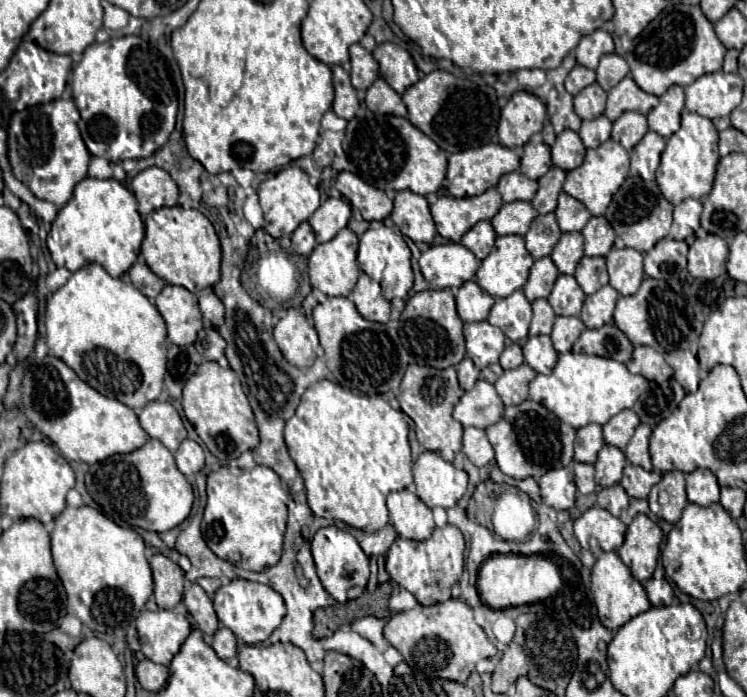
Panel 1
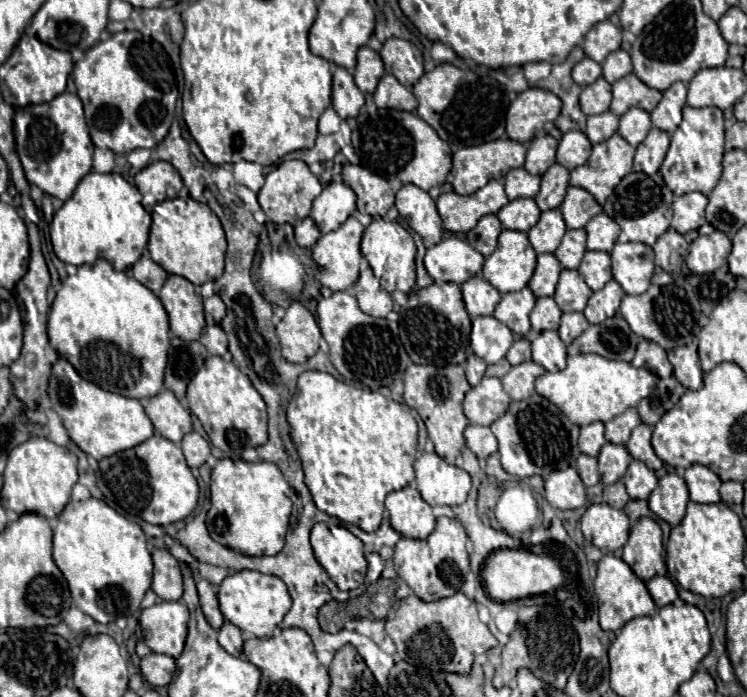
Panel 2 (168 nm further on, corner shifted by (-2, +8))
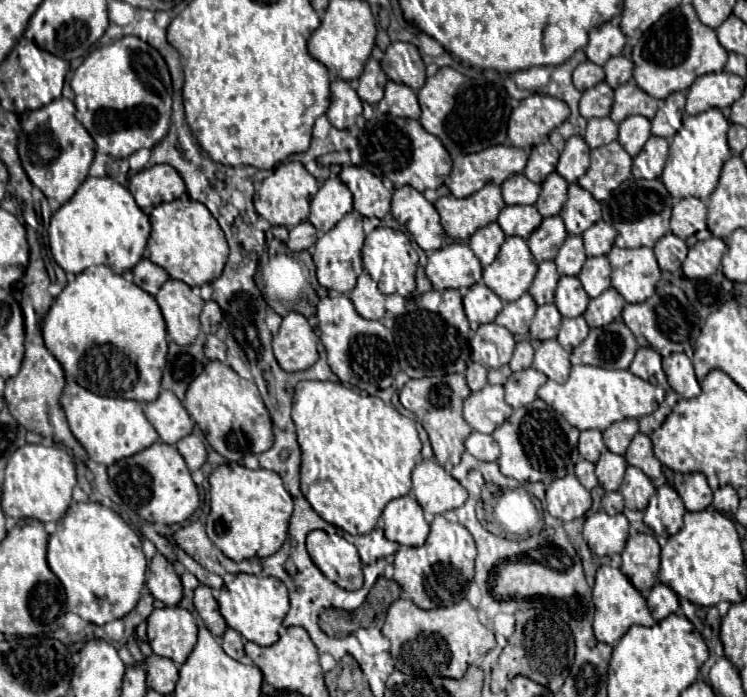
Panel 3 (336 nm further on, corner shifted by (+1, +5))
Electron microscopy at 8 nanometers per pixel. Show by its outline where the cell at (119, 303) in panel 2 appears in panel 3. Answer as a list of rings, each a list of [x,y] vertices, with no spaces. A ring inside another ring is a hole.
[[[91,266],[85,272],[77,274],[77,278],[63,288],[63,292],[53,300],[49,312],[43,320],[43,340],[45,340],[47,350],[61,362],[65,374],[75,378],[79,386],[83,386],[95,394],[127,398],[127,400],[137,400],[137,402],[151,402],[161,392],[161,374],[163,374],[163,364],[165,364],[165,356],[167,356],[167,330],[165,330],[165,320],[161,318],[161,310],[151,294],[145,294],[145,290],[141,290],[137,284],[127,281],[123,276],[115,274],[109,266]]]

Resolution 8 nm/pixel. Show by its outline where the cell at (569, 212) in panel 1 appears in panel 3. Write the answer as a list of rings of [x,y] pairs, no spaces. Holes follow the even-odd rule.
[[[571,184],[567,202],[561,210],[561,218],[563,218],[569,234],[583,234],[589,226],[593,226],[595,222],[601,220],[601,206],[579,184]]]

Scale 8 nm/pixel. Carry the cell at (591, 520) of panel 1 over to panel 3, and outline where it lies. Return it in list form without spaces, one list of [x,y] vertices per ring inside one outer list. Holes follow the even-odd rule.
[[[599,510],[587,516],[583,526],[583,538],[589,544],[591,552],[597,556],[611,556],[625,548],[629,536],[629,522],[623,514],[607,514]]]

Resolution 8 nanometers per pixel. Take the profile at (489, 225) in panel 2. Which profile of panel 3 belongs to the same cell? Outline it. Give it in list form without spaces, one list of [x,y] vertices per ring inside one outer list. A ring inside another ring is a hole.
[[[491,222],[483,228],[479,228],[471,238],[469,238],[469,246],[473,250],[473,254],[481,260],[483,266],[491,264],[501,248],[501,242],[505,240],[503,230],[499,228],[497,222]]]

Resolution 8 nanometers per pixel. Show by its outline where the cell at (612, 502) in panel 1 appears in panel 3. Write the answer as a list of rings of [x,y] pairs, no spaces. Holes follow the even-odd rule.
[[[607,492],[601,498],[601,504],[603,504],[607,514],[619,514],[619,512],[623,512],[623,496],[621,496],[621,492]]]

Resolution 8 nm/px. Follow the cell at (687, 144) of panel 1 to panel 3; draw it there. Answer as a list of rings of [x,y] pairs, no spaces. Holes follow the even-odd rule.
[[[709,108],[697,116],[683,116],[683,126],[669,146],[669,158],[661,174],[661,180],[671,194],[673,206],[689,196],[705,200],[715,190],[721,166],[731,156],[727,146],[727,130],[729,122],[723,118],[719,108]]]

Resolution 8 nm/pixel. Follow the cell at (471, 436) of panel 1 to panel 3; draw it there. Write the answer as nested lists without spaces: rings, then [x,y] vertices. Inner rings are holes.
[[[473,432],[465,440],[465,448],[469,454],[473,454],[477,460],[483,462],[493,462],[499,456],[499,446],[495,444],[495,440],[489,434],[481,434],[481,432]]]

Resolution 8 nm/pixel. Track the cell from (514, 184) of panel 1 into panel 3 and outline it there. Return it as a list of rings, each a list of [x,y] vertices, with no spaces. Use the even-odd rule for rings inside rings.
[[[513,174],[503,184],[503,200],[507,204],[535,204],[541,192],[541,186],[527,180],[525,174]]]

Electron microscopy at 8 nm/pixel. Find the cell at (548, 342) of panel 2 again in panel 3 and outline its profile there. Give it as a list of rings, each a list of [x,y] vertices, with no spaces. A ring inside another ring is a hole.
[[[543,340],[539,348],[535,348],[533,368],[555,382],[565,382],[571,370],[569,352],[565,352],[557,340]]]

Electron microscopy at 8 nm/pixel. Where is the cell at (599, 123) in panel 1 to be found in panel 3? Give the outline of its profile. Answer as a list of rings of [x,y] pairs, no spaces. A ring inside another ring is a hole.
[[[591,118],[587,122],[587,132],[585,132],[585,142],[589,148],[599,148],[603,144],[609,144],[617,138],[617,124],[611,118]]]

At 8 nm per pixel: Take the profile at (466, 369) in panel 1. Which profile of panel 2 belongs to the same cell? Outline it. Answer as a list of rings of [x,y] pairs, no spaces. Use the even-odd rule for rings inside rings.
[[[470,355],[468,361],[466,361],[466,379],[470,385],[476,385],[480,383],[480,379],[484,377],[484,371],[486,371],[486,363],[476,357],[476,355]]]

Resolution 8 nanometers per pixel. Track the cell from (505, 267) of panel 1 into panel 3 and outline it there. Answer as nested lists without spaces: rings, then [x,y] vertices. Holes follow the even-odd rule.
[[[507,236],[493,264],[483,268],[485,284],[503,300],[517,300],[527,292],[537,274],[537,262],[519,236]]]

